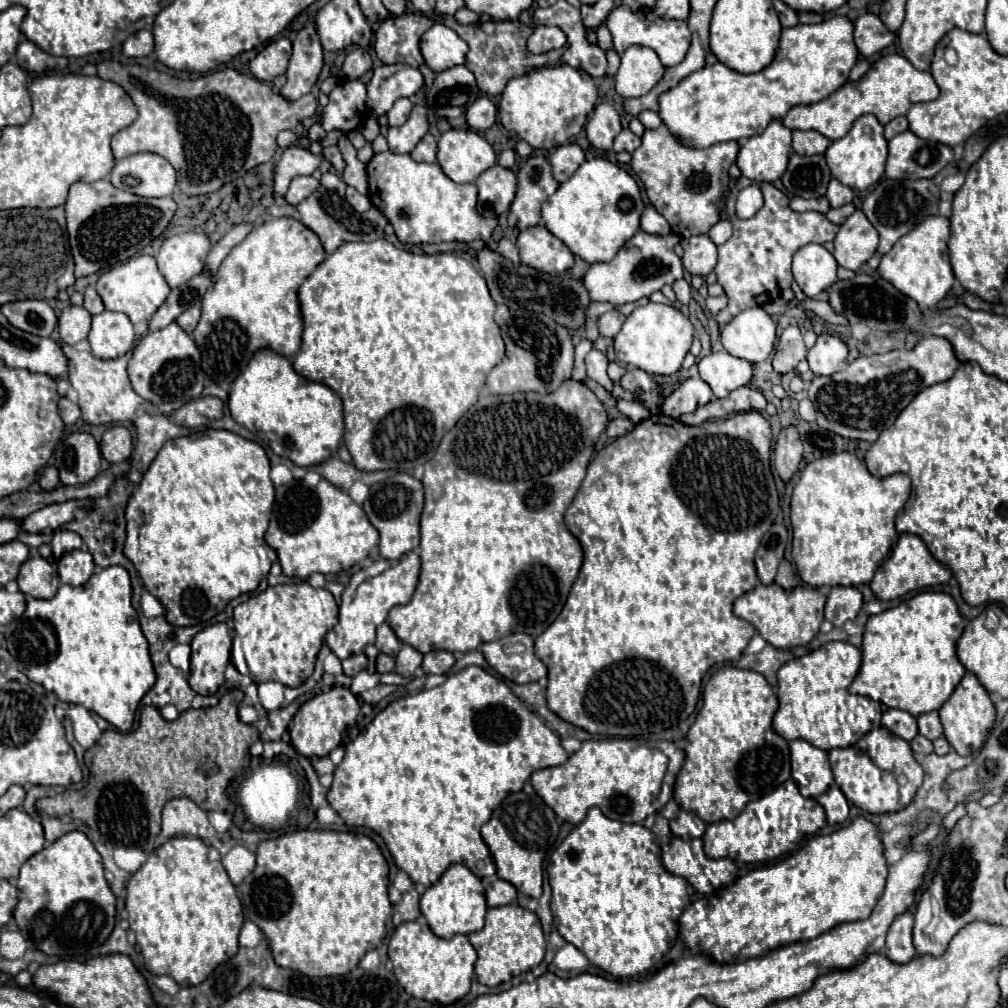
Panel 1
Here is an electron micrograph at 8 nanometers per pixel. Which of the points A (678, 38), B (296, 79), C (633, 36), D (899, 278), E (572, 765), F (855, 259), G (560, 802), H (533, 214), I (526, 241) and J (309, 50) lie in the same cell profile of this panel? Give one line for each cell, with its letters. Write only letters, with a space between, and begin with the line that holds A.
A C
B J
D
E G
F
H
I

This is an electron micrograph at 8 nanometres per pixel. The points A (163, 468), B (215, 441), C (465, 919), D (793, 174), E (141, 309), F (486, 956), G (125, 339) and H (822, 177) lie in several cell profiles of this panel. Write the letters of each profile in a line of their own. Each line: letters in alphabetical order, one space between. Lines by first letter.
A B
C
D H
E
F
G

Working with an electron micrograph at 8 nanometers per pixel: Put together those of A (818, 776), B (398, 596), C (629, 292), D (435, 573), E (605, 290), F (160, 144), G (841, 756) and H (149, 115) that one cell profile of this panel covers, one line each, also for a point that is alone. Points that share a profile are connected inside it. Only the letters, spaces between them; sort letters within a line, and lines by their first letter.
A
B
C E
D
F H
G

